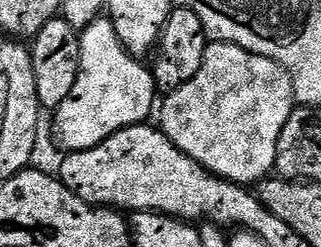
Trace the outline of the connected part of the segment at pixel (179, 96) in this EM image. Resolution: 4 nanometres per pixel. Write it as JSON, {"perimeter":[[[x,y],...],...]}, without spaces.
{"perimeter":[[[217,41],[207,42],[200,73],[196,73],[188,85],[180,85],[180,89],[169,92],[163,99],[166,100],[160,103],[160,130],[183,153],[219,179],[243,185],[257,184],[274,171],[280,133],[284,133],[284,125],[288,125],[288,117],[296,106],[292,77],[274,59],[252,53],[240,45]]]}

